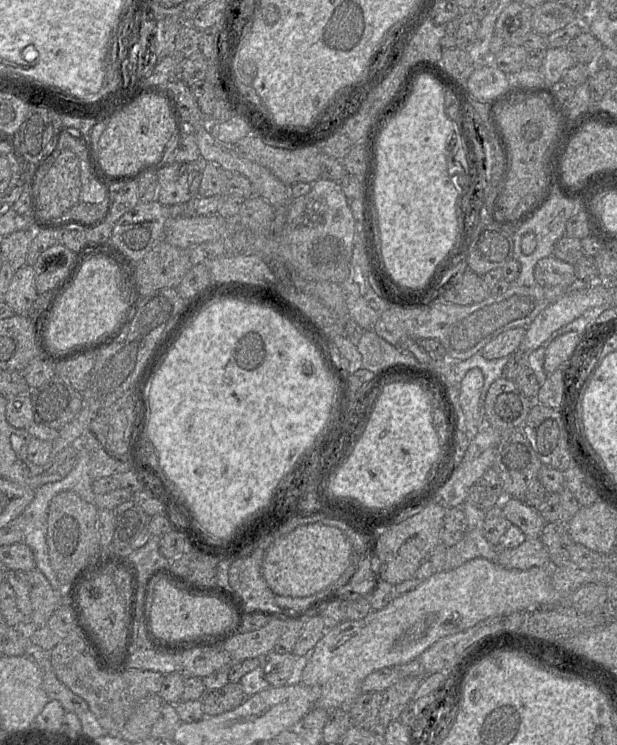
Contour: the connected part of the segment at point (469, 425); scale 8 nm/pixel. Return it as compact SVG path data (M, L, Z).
M479 368L470 369L460 383L459 403L465 416L465 429L469 433L484 426L480 396L484 376Z

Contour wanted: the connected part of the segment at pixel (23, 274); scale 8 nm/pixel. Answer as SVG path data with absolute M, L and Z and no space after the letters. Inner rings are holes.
M24 265L14 272L11 283L4 294L4 301L14 310L15 314L26 314L37 297L34 267Z

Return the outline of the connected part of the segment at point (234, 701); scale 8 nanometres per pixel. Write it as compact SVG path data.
M228 683L222 688L207 691L201 699L204 716L216 716L238 707L246 699L240 683Z

